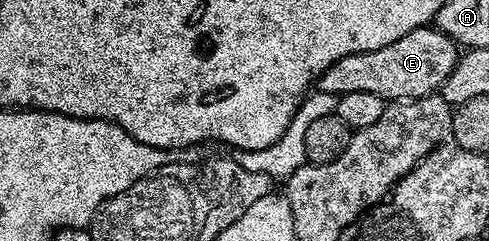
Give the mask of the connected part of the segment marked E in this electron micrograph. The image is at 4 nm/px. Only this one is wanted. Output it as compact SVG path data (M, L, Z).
M432 24L419 26L414 28L414 32L406 32L402 40L386 44L386 48L342 56L342 60L330 64L330 68L321 72L318 89L337 96L346 92L374 92L374 96L382 96L388 102L425 98L443 87L450 72L456 67L457 57L458 47L450 40L450 36Z

